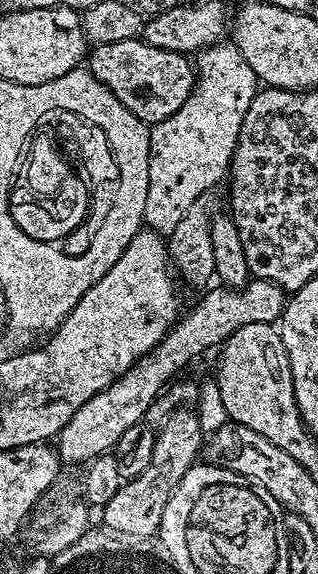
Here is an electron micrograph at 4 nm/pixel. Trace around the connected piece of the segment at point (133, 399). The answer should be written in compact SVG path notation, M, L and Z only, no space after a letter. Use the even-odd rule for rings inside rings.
M252 280L246 288L225 288L211 286L202 293L203 297L191 308L191 313L180 315L175 325L165 334L165 338L149 354L141 357L128 372L117 378L105 390L93 394L59 435L53 444L62 463L84 465L102 453L112 451L115 443L129 430L129 426L144 419L149 406L164 388L171 382L171 376L185 367L194 356L207 352L210 348L218 349L224 340L229 339L241 326L261 322L275 324L283 308L287 305L288 293L281 286L268 280ZM208 291L208 292L207 292ZM207 292L207 293L206 293Z

